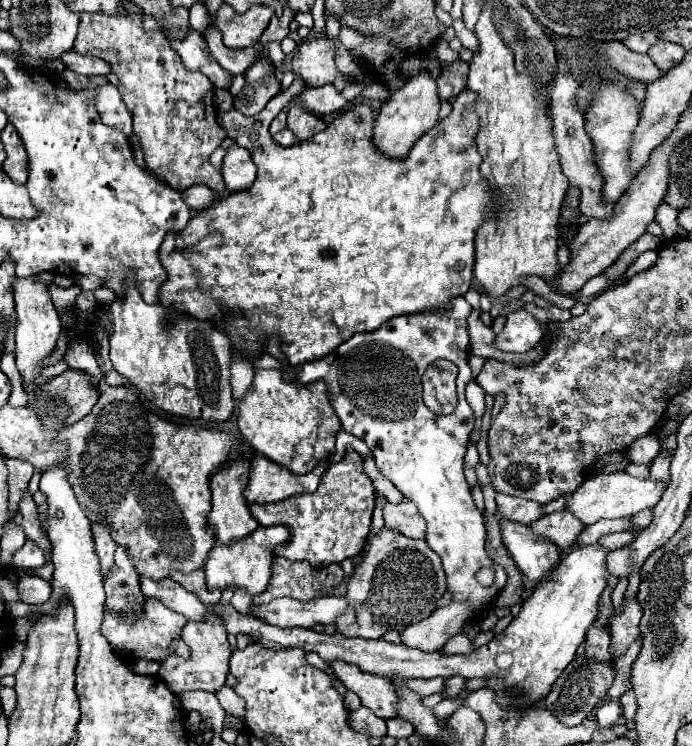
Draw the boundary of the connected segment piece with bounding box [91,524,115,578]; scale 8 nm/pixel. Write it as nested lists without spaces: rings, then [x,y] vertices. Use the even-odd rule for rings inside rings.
[[[93,524],[93,542],[95,542],[95,552],[101,560],[101,574],[103,578],[107,578],[109,570],[113,568],[113,556],[115,556],[115,542],[111,538],[111,534],[101,526],[101,524]]]

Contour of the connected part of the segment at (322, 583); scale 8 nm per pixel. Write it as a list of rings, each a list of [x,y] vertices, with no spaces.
[[[281,556],[273,558],[271,572],[273,574],[267,590],[253,597],[254,605],[267,604],[279,596],[311,602],[321,594],[321,590],[331,594],[333,588],[341,584],[345,576],[339,564],[329,564],[325,568],[311,568],[305,562],[291,562]]]

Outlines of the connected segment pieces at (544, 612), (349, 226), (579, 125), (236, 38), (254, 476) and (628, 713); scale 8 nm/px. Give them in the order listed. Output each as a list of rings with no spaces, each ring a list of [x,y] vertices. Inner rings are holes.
[[[575,544],[569,554],[561,560],[551,580],[537,586],[529,602],[523,604],[517,618],[497,634],[489,644],[475,648],[471,654],[443,656],[441,652],[421,652],[405,648],[403,644],[389,644],[385,640],[363,640],[345,638],[341,634],[319,634],[311,628],[279,628],[265,624],[263,620],[239,614],[231,604],[203,604],[195,594],[187,592],[181,584],[171,578],[165,580],[145,580],[141,576],[141,590],[145,596],[161,600],[167,608],[183,614],[187,620],[205,620],[207,612],[221,616],[227,634],[247,634],[253,642],[265,648],[301,648],[307,652],[317,652],[325,662],[347,662],[357,664],[363,672],[377,676],[405,676],[405,678],[485,678],[487,686],[497,694],[497,704],[505,710],[527,710],[541,702],[555,680],[563,674],[565,666],[575,658],[575,650],[585,642],[585,634],[597,616],[599,596],[605,588],[605,556],[607,550],[599,544],[579,546]],[[509,688],[519,688],[519,694],[511,694]]]
[[[297,76],[289,90],[275,96],[263,108],[263,112],[259,112],[255,116],[243,116],[237,110],[218,113],[217,121],[229,134],[229,138],[233,138],[237,144],[241,144],[249,150],[255,150],[257,180],[249,190],[231,192],[223,200],[217,198],[205,210],[195,212],[193,218],[189,220],[187,228],[181,232],[167,232],[167,236],[159,248],[159,260],[161,260],[163,268],[167,270],[167,280],[159,288],[159,300],[167,308],[167,312],[171,312],[171,316],[181,312],[195,320],[213,320],[213,324],[217,324],[217,328],[229,336],[233,354],[245,356],[247,360],[259,358],[263,354],[265,342],[271,336],[277,336],[277,338],[281,338],[281,350],[291,366],[299,366],[299,364],[323,358],[329,352],[333,352],[341,342],[345,342],[345,338],[351,338],[355,332],[373,332],[383,322],[391,320],[393,316],[449,308],[451,298],[463,296],[471,288],[475,232],[481,226],[481,222],[485,222],[485,218],[489,218],[489,208],[493,202],[493,192],[491,192],[489,184],[485,184],[483,178],[479,176],[481,156],[475,148],[475,134],[479,130],[479,120],[475,114],[475,98],[477,96],[473,92],[467,92],[467,90],[461,92],[453,100],[451,116],[447,120],[443,120],[441,124],[437,124],[431,132],[421,136],[419,142],[409,152],[409,156],[405,160],[397,162],[397,160],[391,160],[391,158],[383,156],[381,152],[377,152],[377,148],[369,142],[369,136],[375,126],[375,112],[365,104],[345,110],[341,116],[335,118],[335,122],[331,126],[327,126],[325,132],[315,134],[313,138],[309,138],[301,144],[281,146],[275,140],[271,140],[269,124],[273,122],[273,116],[277,116],[279,108],[285,108],[289,104],[289,100],[293,100],[295,96],[301,94],[301,90],[306,89],[307,86],[301,84],[301,78]]]
[[[559,74],[553,88],[551,88],[553,138],[555,138],[555,144],[557,144],[561,170],[569,178],[569,186],[579,190],[579,212],[585,220],[589,220],[589,218],[611,218],[615,204],[607,204],[603,200],[603,176],[599,172],[599,166],[595,164],[593,142],[585,132],[585,118],[575,108],[575,90],[577,90],[577,80],[573,80],[571,76],[565,76],[565,74]]]
[[[221,4],[211,24],[221,32],[227,48],[239,50],[239,48],[255,46],[259,42],[273,14],[275,12],[269,6],[253,6],[247,12],[239,14],[239,12],[233,12],[229,4]]]
[[[255,456],[251,462],[251,478],[243,492],[245,500],[249,504],[263,504],[285,500],[295,492],[315,492],[325,468],[327,462],[317,464],[309,474],[295,476],[279,464],[273,464],[269,458]]]
[[[629,690],[627,694],[621,696],[621,706],[623,706],[623,718],[627,722],[633,722],[633,716],[635,716],[635,710],[637,710],[637,702],[635,702],[635,696],[633,696],[633,690]]]

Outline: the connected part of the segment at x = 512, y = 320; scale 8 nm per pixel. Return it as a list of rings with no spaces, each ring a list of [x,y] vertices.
[[[517,310],[507,316],[505,328],[495,336],[495,348],[501,352],[527,352],[541,340],[541,322],[527,310]]]

